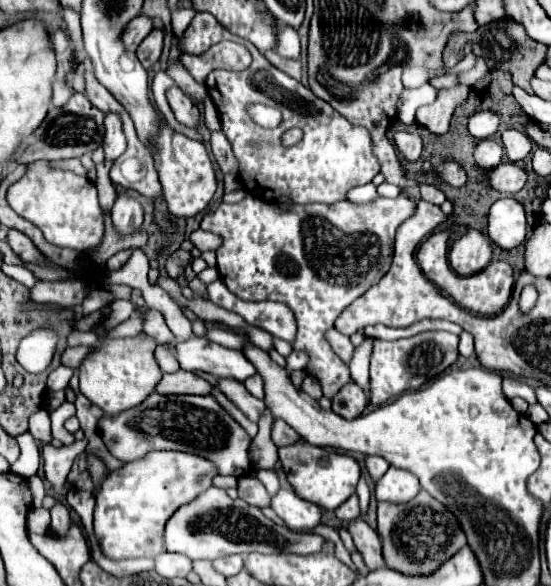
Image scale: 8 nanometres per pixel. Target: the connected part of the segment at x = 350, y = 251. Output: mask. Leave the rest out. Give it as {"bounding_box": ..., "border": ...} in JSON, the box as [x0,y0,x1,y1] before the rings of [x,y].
{"bounding_box":[201,195,415,399],"border":[[[247,195],[239,203],[221,203],[201,221],[201,229],[221,237],[217,269],[239,299],[245,301],[283,301],[297,319],[295,351],[309,355],[307,369],[319,381],[323,397],[331,399],[345,383],[351,381],[349,367],[335,355],[325,333],[335,319],[347,309],[359,291],[375,285],[383,277],[379,261],[391,261],[397,227],[411,217],[415,201],[405,195],[395,199],[379,197],[367,205],[337,201],[333,205],[311,203],[279,207],[259,197]]]}

